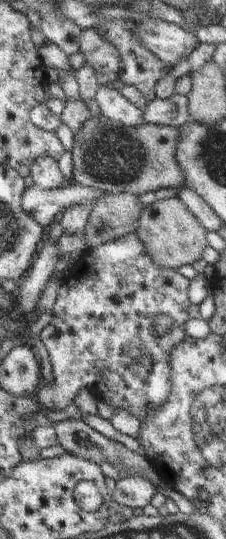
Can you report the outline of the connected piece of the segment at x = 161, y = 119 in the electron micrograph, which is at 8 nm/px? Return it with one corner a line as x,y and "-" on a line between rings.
180,94
180,108
174,100
156,97
145,107
145,122
169,127
186,126
191,121
189,100
187,95

